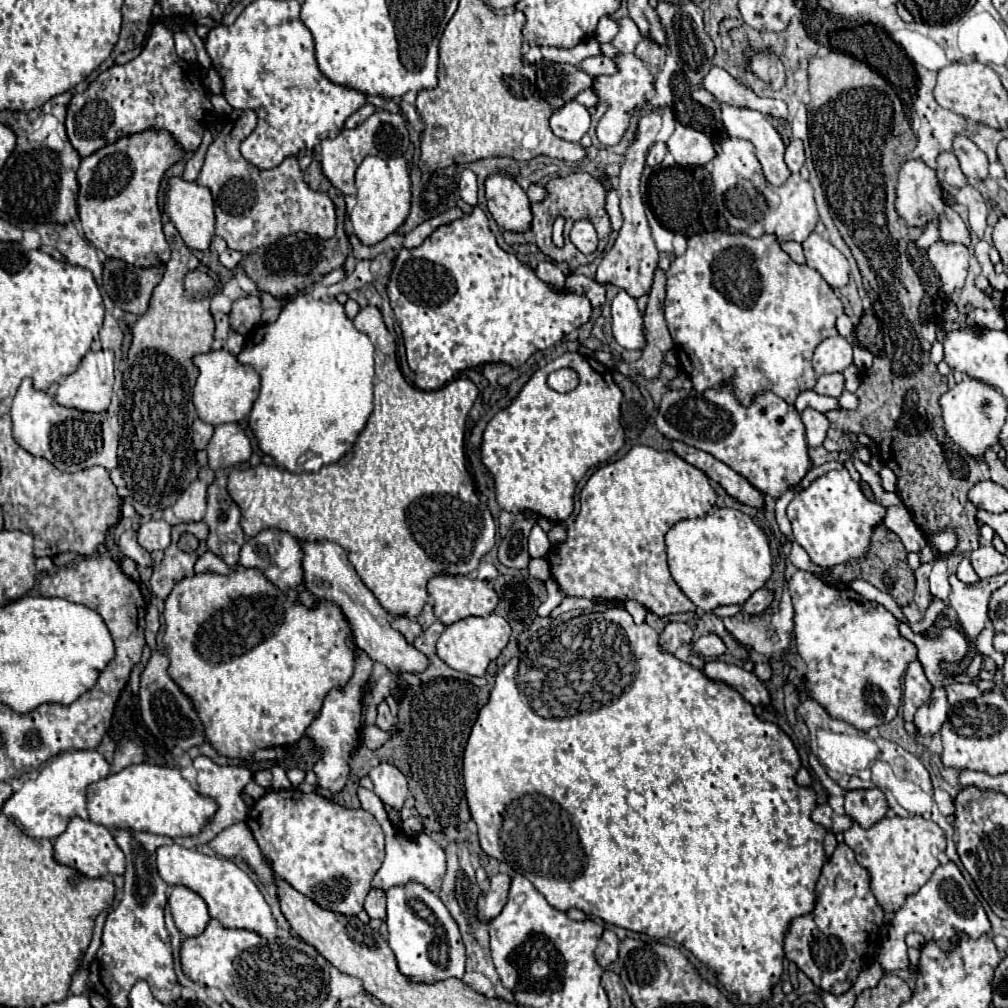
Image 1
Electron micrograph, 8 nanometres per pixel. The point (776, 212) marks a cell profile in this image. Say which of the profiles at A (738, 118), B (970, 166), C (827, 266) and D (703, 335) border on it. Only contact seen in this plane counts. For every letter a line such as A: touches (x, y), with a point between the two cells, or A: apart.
A: touches (759, 161)
B: apart
C: touches (807, 235)
D: touches (758, 237)

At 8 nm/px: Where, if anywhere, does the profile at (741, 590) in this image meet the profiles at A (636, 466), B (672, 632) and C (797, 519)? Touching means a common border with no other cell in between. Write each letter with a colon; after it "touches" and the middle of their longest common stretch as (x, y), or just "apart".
A: touches (667, 559)
B: apart
C: apart

